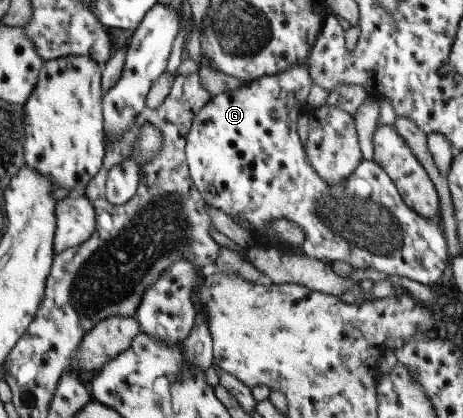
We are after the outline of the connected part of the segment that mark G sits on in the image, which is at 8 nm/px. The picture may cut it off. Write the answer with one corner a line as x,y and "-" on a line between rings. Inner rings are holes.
294,63
282,72
259,76
234,88
234,90
212,95
206,101
206,104
203,104
202,108
198,109
185,136
185,161
187,162
187,169
189,170
190,180
193,186
197,188
197,191
202,195
202,198
208,205
222,210
226,215
230,215
231,218
234,215
239,215
242,220
248,222
249,227
252,227
256,232
260,232
261,236
264,236
266,239
270,237
273,240
272,244
275,246
285,248
286,250
299,247
308,258
325,258
328,262
341,260
347,262
354,268
368,267
372,268
372,270
383,272
388,276
402,276
402,278
408,278
408,280
413,280
420,284
436,283
440,276
442,276
444,266
446,266
446,240
442,233
441,213
440,219
438,217
427,219
426,217
414,214
410,209
400,205
396,190
392,187
389,176
386,176
382,168
372,160
362,159
344,181
338,181
334,185
328,185
326,181
320,179
320,176
318,176
309,165
305,157
303,146
300,143
300,138
296,135
296,116
298,116
300,106
304,104
312,84
313,80
310,78
308,64
-
272,219
286,219
295,222
297,226
301,228
301,231
304,231
304,242
302,242
302,244
287,244
287,242
283,242
283,240
277,240
277,236
269,230
269,222

